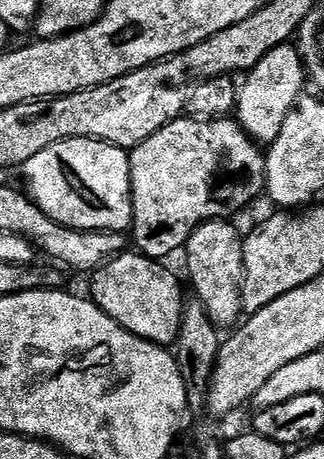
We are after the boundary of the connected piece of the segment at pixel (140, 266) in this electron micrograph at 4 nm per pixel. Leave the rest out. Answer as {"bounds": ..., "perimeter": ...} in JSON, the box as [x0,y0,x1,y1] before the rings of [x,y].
{"bounds":[91,253,186,345],"perimeter":[[[139,253],[128,254],[117,255],[91,276],[92,302],[139,339],[161,345],[175,344],[186,306],[184,291],[175,273],[167,271],[163,262],[148,259]]]}

